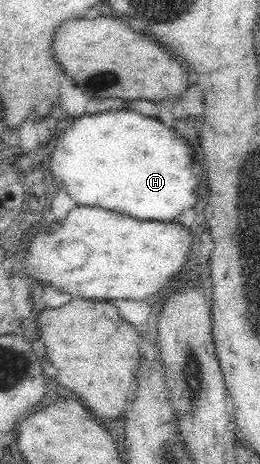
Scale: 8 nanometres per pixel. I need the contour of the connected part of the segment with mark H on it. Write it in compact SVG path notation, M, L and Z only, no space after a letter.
M106 110L106 112L98 112L73 119L70 124L58 134L56 144L54 144L54 150L51 152L50 170L52 177L54 177L56 181L61 181L62 187L77 205L100 206L105 210L112 210L119 214L132 216L133 218L170 222L176 219L176 216L180 214L182 208L184 208L184 210L194 208L197 202L198 192L196 192L196 188L199 188L199 186L196 186L196 180L202 180L202 178L200 178L201 176L192 178L192 176L196 176L194 172L198 170L196 161L196 148L192 148L184 138L176 134L174 128L164 126L164 124L160 124L160 122L154 120L154 118L150 118L150 116L146 118L146 116L142 116L142 114L138 114L138 112L132 112L132 110Z

